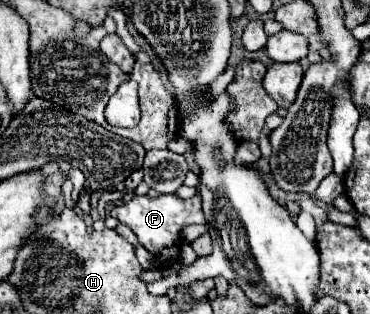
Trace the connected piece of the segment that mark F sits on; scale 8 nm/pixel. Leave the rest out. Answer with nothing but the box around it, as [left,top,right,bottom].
[110,195,206,257]

